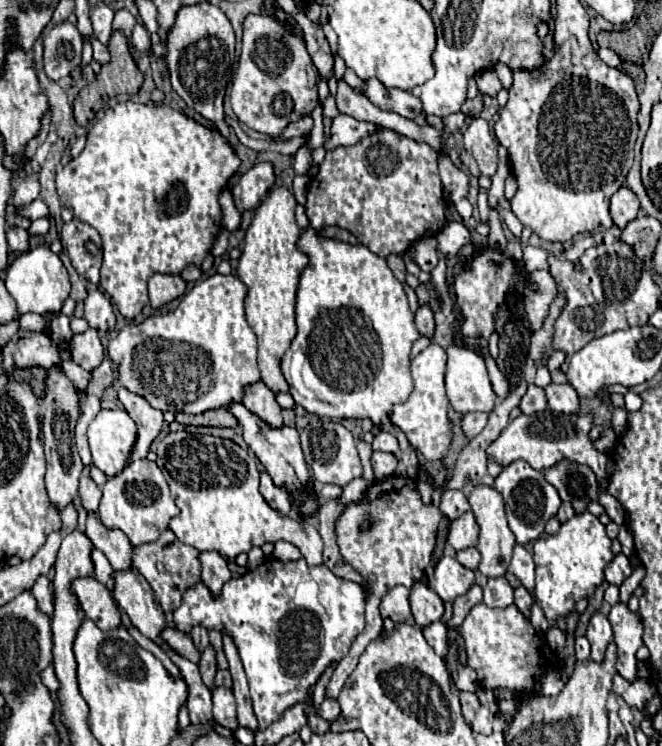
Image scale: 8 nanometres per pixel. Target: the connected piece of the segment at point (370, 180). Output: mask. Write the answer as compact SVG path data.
M394 130L376 132L354 146L338 146L326 152L320 172L308 186L306 214L310 226L344 228L382 258L404 254L416 240L436 236L446 224L436 152Z

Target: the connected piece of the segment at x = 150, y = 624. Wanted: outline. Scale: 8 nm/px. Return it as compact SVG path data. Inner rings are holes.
M116 570L112 574L114 578L114 590L112 596L118 602L118 606L130 616L132 624L152 642L162 644L164 640L158 636L160 630L166 628L164 610L154 598L154 592L146 578L136 570Z

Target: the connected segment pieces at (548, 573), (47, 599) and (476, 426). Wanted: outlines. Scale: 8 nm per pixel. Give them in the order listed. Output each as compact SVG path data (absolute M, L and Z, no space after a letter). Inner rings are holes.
M584 512L562 524L556 536L544 536L534 542L534 562L536 562L536 586L534 596L548 622L560 616L568 616L576 608L570 602L592 596L594 590L604 580L604 566L614 558L610 550L610 538L606 536L604 524Z
M40 576L34 586L30 588L30 592L34 594L36 598L36 604L38 604L38 610L44 612L46 616L52 616L54 612L54 602L52 602L52 590L50 590L50 582L46 576Z
M468 412L462 416L462 430L466 434L466 438L474 438L478 436L478 432L482 432L482 428L486 426L488 414L484 412Z

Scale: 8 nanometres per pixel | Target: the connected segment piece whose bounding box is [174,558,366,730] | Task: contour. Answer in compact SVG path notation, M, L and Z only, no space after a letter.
M268 558L254 570L248 570L244 576L230 578L216 598L206 590L206 584L202 580L186 588L180 608L174 610L174 628L188 636L190 630L200 624L208 630L222 630L224 634L232 636L244 664L244 672L248 676L254 714L258 718L260 730L266 730L286 712L286 708L310 702L308 692L324 674L326 666L330 666L332 662L340 662L348 654L352 642L358 634L362 634L366 626L364 600L366 594L360 584L334 576L324 564L308 566L306 560L300 558L290 566L286 562Z

